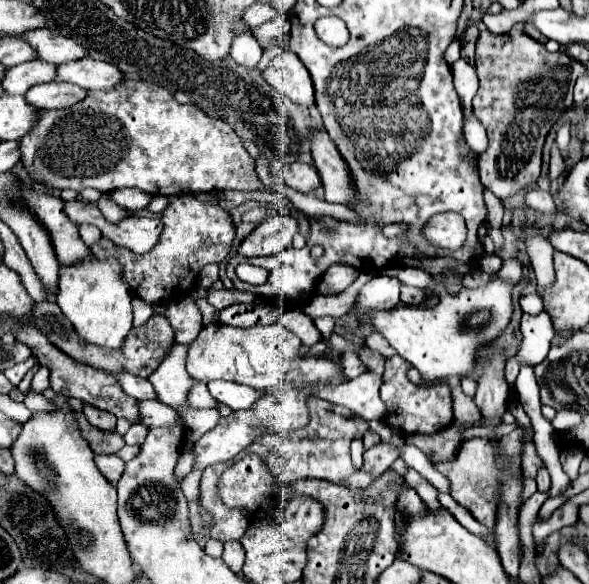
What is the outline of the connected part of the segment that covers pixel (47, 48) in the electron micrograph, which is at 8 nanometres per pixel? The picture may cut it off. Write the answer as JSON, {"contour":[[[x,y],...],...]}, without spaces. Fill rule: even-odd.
{"contour":[[[40,28],[38,32],[20,34],[20,38],[30,40],[30,44],[34,44],[38,52],[38,58],[52,62],[52,64],[66,64],[66,62],[82,60],[88,54],[88,50],[76,40],[68,36],[60,36],[48,28]]]}

